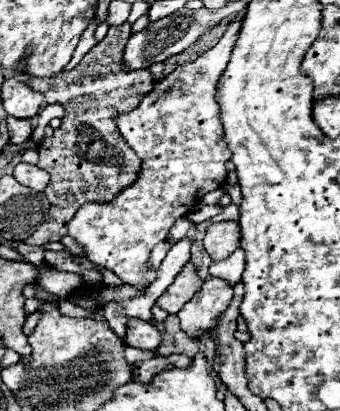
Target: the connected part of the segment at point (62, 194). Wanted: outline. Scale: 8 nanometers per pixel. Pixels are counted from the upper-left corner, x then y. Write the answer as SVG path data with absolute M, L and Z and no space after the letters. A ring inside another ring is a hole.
M125 22L123 26L113 26L109 28L107 36L83 56L81 60L83 66L79 64L69 72L33 80L41 82L41 86L35 84L37 90L51 88L47 94L49 98L53 98L51 102L59 102L65 106L65 116L61 118L63 124L55 130L53 138L41 142L37 148L39 152L37 166L47 170L51 176L45 188L45 196L51 202L51 208L47 224L39 226L37 232L25 240L25 244L43 246L47 242L61 240L67 234L69 220L75 216L81 204L89 200L109 202L137 178L141 170L141 160L121 138L115 120L121 112L129 112L141 102L141 98L153 88L153 76L147 68L129 72L129 68L121 64L121 56L129 38L131 38L129 22ZM53 86L61 86L62 90L55 90Z

